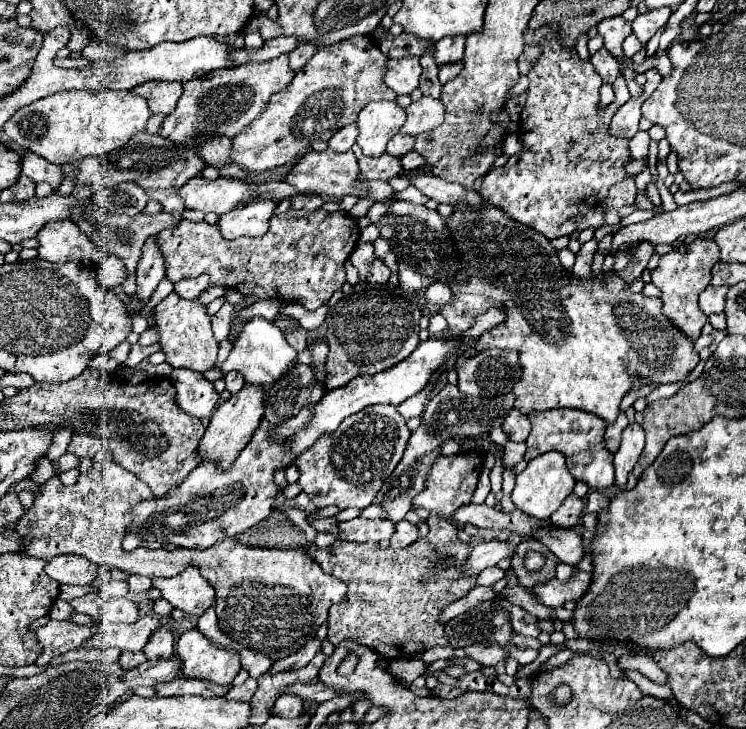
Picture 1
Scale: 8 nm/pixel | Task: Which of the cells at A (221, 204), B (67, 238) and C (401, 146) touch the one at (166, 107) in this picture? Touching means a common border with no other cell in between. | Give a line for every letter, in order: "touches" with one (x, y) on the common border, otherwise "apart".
A: apart
B: apart
C: apart

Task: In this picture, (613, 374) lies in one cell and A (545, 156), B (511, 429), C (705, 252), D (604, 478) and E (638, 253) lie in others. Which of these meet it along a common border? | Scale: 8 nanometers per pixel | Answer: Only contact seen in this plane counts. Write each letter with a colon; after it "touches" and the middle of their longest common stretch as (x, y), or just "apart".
A: touches (518, 221)
B: touches (520, 411)
C: touches (673, 323)
D: touches (574, 409)
E: touches (620, 277)

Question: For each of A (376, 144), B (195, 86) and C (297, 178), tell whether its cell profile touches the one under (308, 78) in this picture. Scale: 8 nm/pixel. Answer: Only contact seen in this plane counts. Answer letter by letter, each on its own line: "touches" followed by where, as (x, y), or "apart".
A: touches (372, 101)
B: touches (265, 107)
C: touches (302, 155)

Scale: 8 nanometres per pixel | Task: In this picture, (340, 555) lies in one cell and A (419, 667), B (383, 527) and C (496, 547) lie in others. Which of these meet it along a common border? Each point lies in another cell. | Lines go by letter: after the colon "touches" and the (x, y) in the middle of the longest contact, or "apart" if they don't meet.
A: touches (396, 658)
B: touches (361, 542)
C: touches (464, 562)

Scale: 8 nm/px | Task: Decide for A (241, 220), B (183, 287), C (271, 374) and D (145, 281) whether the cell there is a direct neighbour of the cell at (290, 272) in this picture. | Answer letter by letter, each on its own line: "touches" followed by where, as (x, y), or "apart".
A: touches (245, 235)
B: touches (195, 276)
C: touches (240, 332)
D: touches (161, 254)

